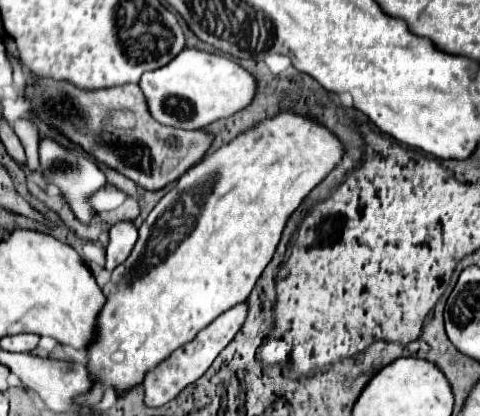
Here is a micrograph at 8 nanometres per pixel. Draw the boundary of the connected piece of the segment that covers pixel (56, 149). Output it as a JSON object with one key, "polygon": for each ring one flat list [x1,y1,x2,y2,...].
{"polygon":[[53,138,39,140,39,162,41,162,41,170,43,170,45,178,49,180,49,184,53,184,61,192,67,206,75,214,75,218,81,224,91,224,97,218,97,210,89,204,89,196,93,192,105,188,105,184,107,184,107,178,105,178,103,170,99,168,99,164,93,158,89,158,83,150,63,148]]}

